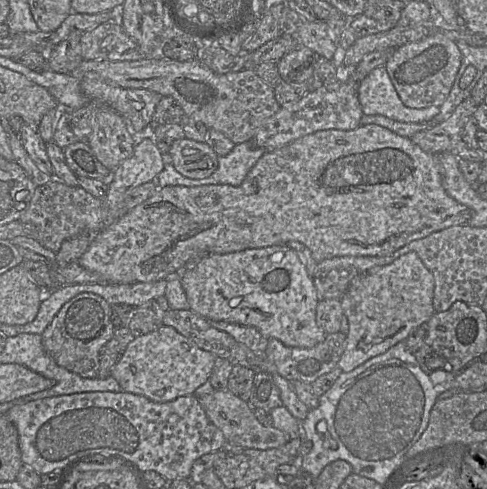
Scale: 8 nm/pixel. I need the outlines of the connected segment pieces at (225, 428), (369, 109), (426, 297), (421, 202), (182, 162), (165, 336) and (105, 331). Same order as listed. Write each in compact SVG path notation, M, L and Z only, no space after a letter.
M229 390L217 391L198 397L198 401L210 421L222 431L229 444L245 449L267 450L286 445L290 436L281 430L263 425L256 417L254 409Z
M385 66L374 68L360 83L358 99L363 114L380 115L404 123L424 123L433 119L440 107L406 107L401 101Z
M415 252L391 264L374 267L357 276L342 297L341 306L348 319L345 350L338 362L342 372L350 372L369 359L385 353L434 315L434 277Z
M368 124L349 131L318 131L266 152L237 187L158 188L151 198L99 232L77 262L98 275L101 284L132 284L168 280L194 258L286 246L292 241L304 244L317 263L344 256L383 257L435 232L467 225L471 217L470 208L446 193L436 155L424 152L409 138Z
M187 138L176 140L168 155L176 171L189 179L207 178L218 168L218 156L206 142Z
M162 325L129 343L113 367L111 377L116 379L124 392L144 396L153 402L165 403L194 395L196 389L209 380L216 357L199 348L173 327Z
M84 292L67 301L42 333L42 345L57 365L81 377L98 378L100 351L112 338L111 305L102 297Z

